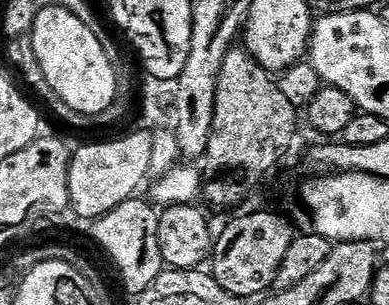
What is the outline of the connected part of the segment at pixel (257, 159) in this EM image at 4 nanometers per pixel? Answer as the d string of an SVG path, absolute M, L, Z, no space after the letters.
M240 45L233 46L231 50L228 50L224 60L222 61L220 72L216 77L216 96L214 97L214 121L212 128L210 129L210 141L208 142L208 151L202 156L202 163L205 163L205 167L202 167L203 174L206 176L207 186L203 188L202 195L205 195L210 202L216 207L232 207L235 203L240 203L248 195L248 187L256 187L280 162L284 159L284 154L292 147L292 142L296 139L296 115L298 115L298 109L290 101L286 101L286 97L280 92L280 84L264 67L258 65L254 61L249 52Z

